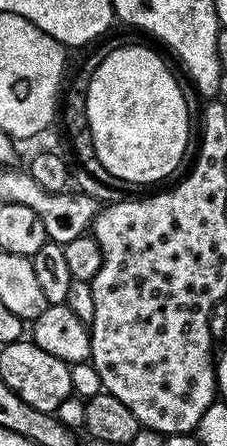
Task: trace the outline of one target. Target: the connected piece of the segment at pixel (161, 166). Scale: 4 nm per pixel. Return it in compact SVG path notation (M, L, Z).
M121 45L118 49L108 50L91 79L85 98L93 146L106 174L109 172L118 177L113 178L118 182L126 181L121 182L126 186L153 185L180 167L189 145L189 105L176 75L155 50L145 45Z

